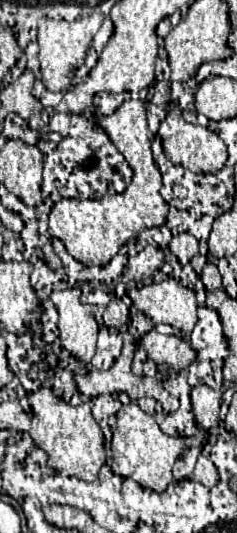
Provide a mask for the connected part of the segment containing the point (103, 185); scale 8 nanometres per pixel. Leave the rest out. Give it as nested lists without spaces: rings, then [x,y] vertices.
[[[54,113],[53,117],[47,122],[49,130],[59,132],[63,140],[61,142],[45,142],[39,140],[37,132],[25,136],[25,142],[35,145],[43,152],[43,198],[57,202],[59,198],[95,198],[103,194],[121,194],[132,181],[133,171],[125,160],[124,156],[115,148],[109,136],[94,123],[94,119],[99,117],[96,113],[93,118],[73,113]]]

